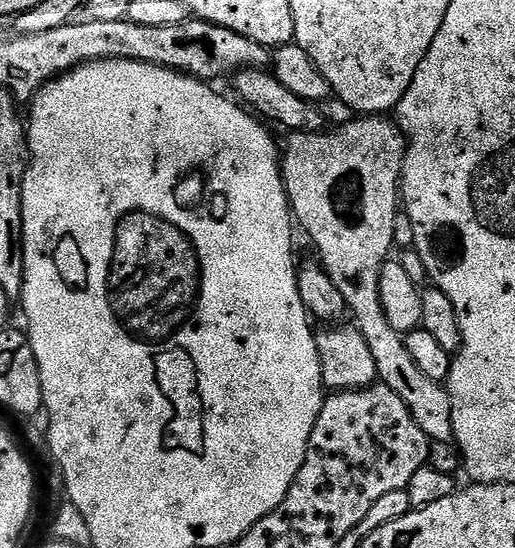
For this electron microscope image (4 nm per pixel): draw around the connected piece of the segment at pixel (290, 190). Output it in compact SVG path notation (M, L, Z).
M390 118L352 119L355 119L352 123L343 123L336 131L296 131L286 136L287 147L285 143L281 166L287 199L291 203L291 214L294 222L298 226L300 223L307 230L307 235L319 254L316 255L318 262L323 264L325 273L329 273L329 281L333 281L333 285L337 285L337 290L341 292L341 297L345 297L345 305L354 326L358 327L361 337L365 337L369 350L373 352L373 362L377 364L379 374L378 382L393 389L393 393L397 393L397 397L405 401L405 409L409 409L421 433L425 433L432 443L450 443L455 434L453 405L447 388L444 384L429 381L429 377L425 377L425 373L417 369L417 361L413 361L413 353L409 353L406 338L400 331L393 329L393 325L389 325L389 317L385 317L385 305L381 305L381 269L388 262L390 255L387 254L395 247L394 221L401 212L401 184L407 140L399 130L398 122Z

